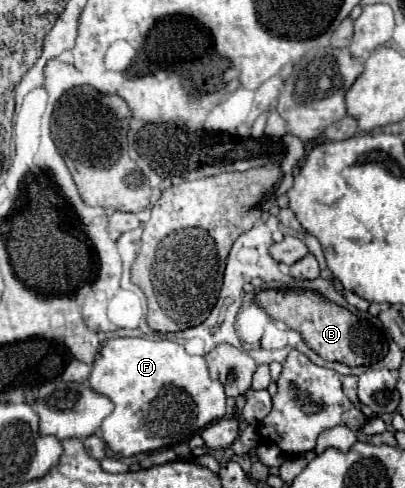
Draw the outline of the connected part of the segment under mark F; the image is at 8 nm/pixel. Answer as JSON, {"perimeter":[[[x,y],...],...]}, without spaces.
{"perimeter":[[[108,339],[94,359],[94,367],[88,381],[96,393],[108,397],[114,403],[114,411],[102,421],[100,431],[106,447],[120,457],[132,457],[146,451],[188,443],[202,427],[226,415],[224,385],[210,379],[204,357],[188,355],[180,343],[170,339]]]}

